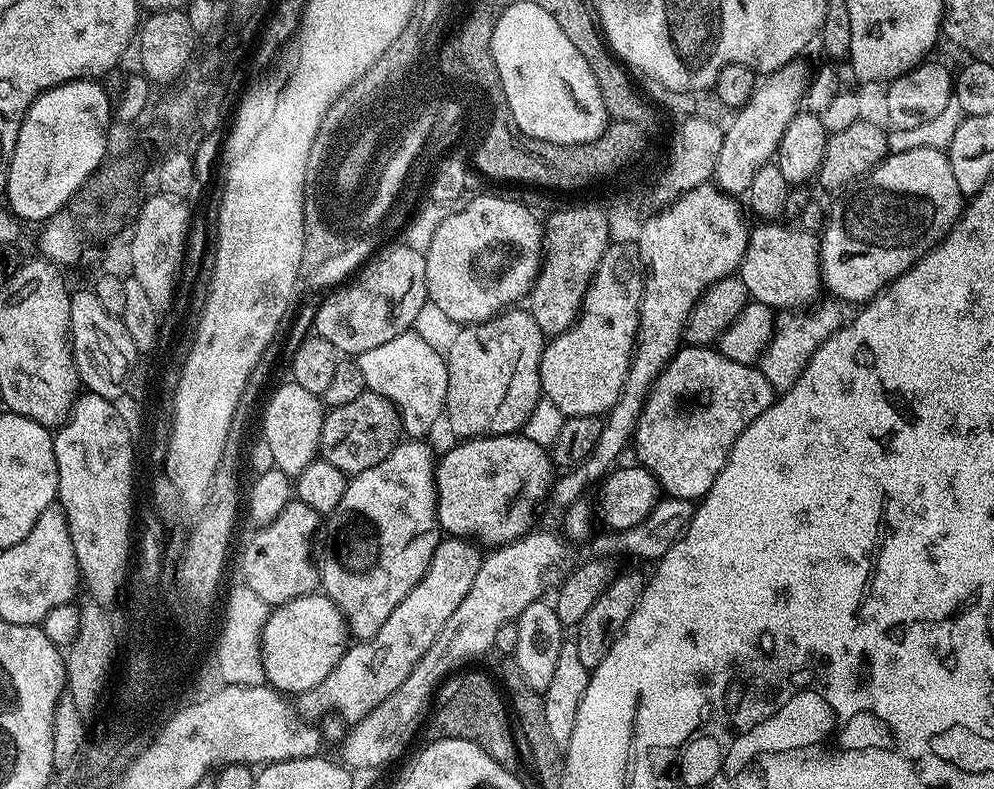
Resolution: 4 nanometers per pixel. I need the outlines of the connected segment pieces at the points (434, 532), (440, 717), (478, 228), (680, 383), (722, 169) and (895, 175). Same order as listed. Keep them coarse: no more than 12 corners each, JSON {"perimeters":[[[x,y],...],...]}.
{"perimeters":[[[405,439],[322,524],[318,584],[372,640],[442,539]],[[486,673],[440,685],[427,739],[469,740],[507,772],[521,745]],[[473,195],[434,230],[431,307],[456,326],[523,301],[542,262],[524,204]],[[684,346],[636,423],[639,467],[699,501],[774,389]],[[765,75],[723,129],[712,180],[731,198],[775,157],[805,85]],[[943,148],[891,153],[833,206],[823,287],[860,306],[966,197]]]}

